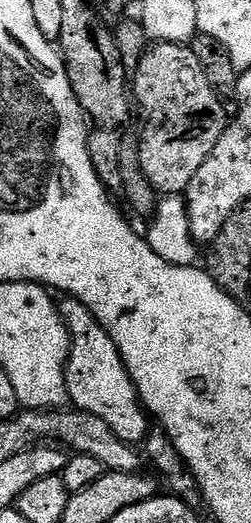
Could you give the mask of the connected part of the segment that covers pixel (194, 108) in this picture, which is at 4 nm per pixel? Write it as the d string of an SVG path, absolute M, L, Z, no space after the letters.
M155 43L154 48L150 48L138 60L138 65L132 68L132 96L136 101L136 108L142 111L142 145L139 143L136 148L136 155L140 158L140 166L146 175L146 183L151 184L155 192L162 196L177 196L185 193L186 187L192 182L192 178L196 178L196 170L200 170L200 166L204 166L204 162L208 158L208 154L212 154L212 150L216 146L216 142L220 142L220 138L224 135L228 127L228 112L226 116L226 108L213 86L208 82L208 74L204 74L204 66L200 66L200 58L196 58L196 54L186 44L164 44Z

